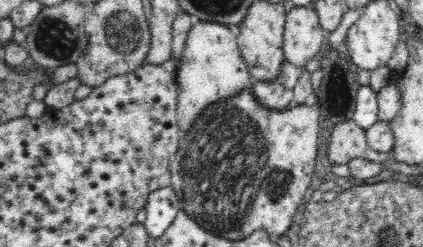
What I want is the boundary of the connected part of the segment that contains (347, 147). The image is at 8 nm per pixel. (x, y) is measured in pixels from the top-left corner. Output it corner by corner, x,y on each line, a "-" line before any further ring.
345,120
333,128
329,139
327,154
333,164
351,162
353,159
387,162
390,153
378,153
367,144
366,131
360,128
354,120

